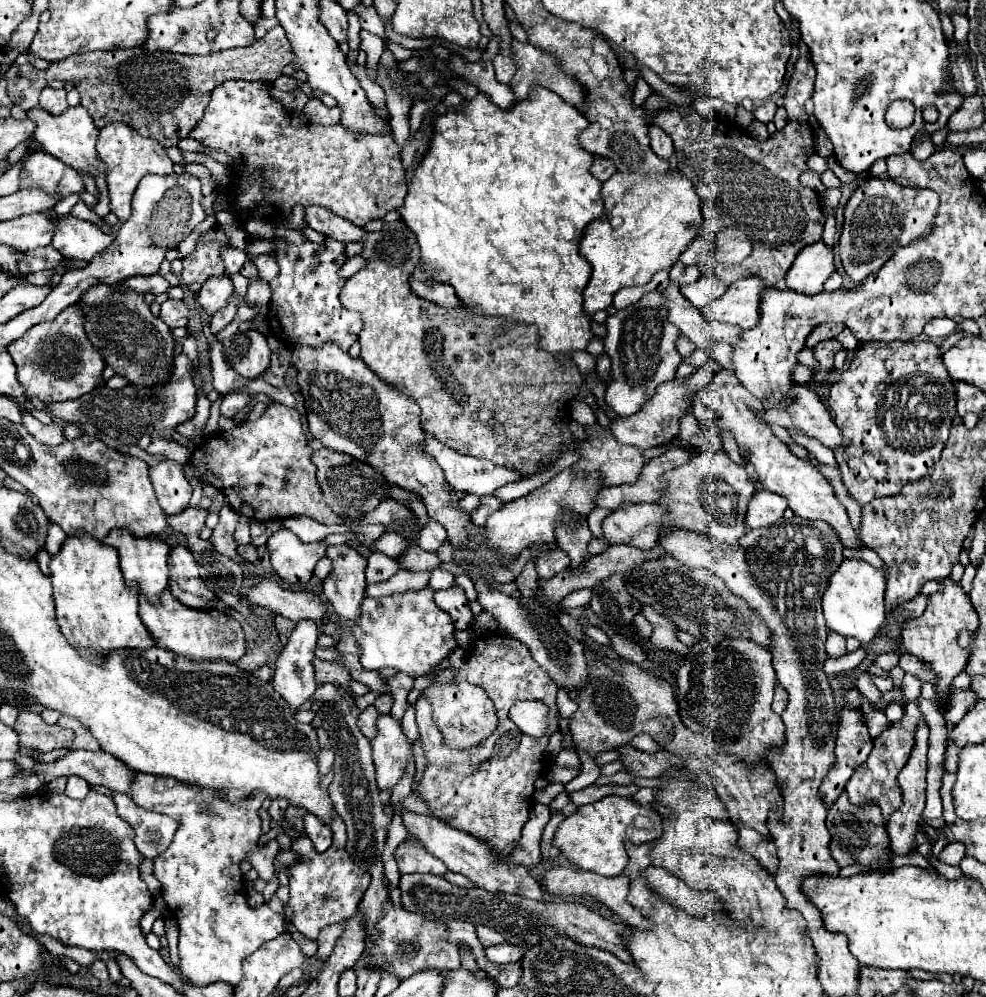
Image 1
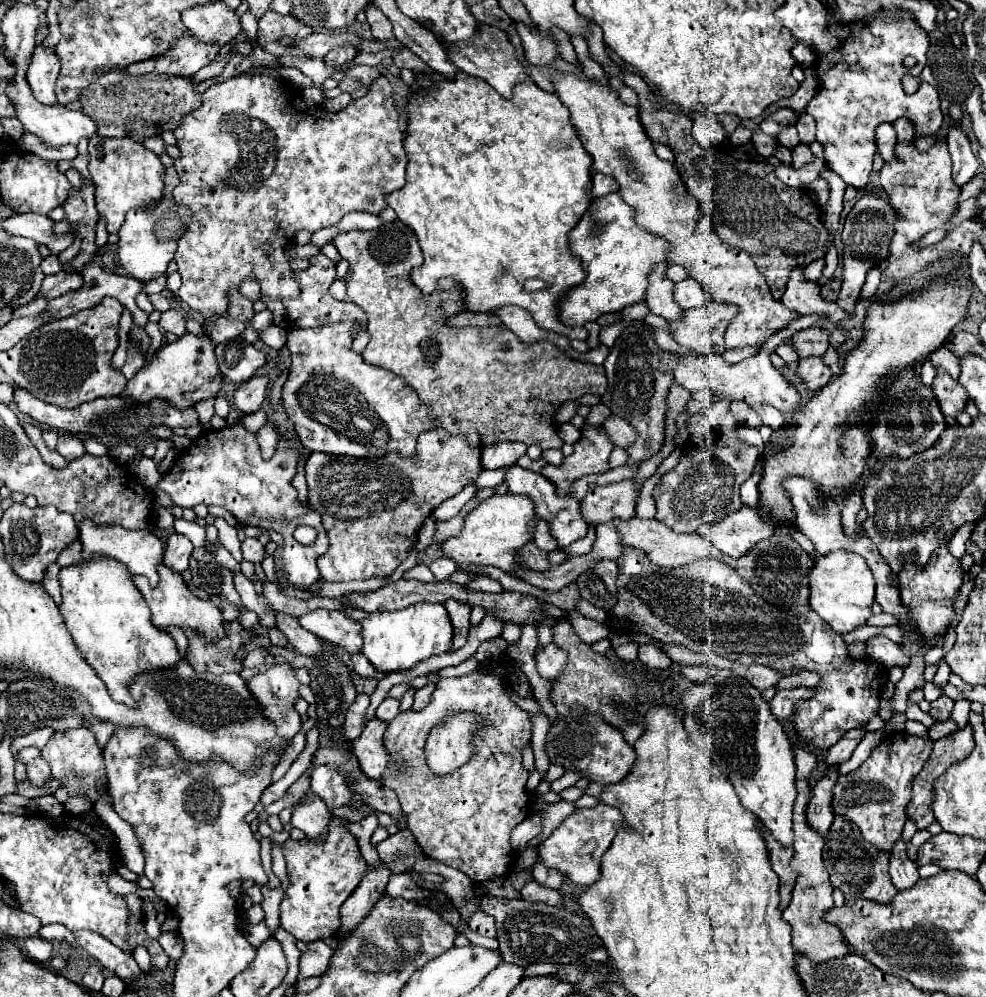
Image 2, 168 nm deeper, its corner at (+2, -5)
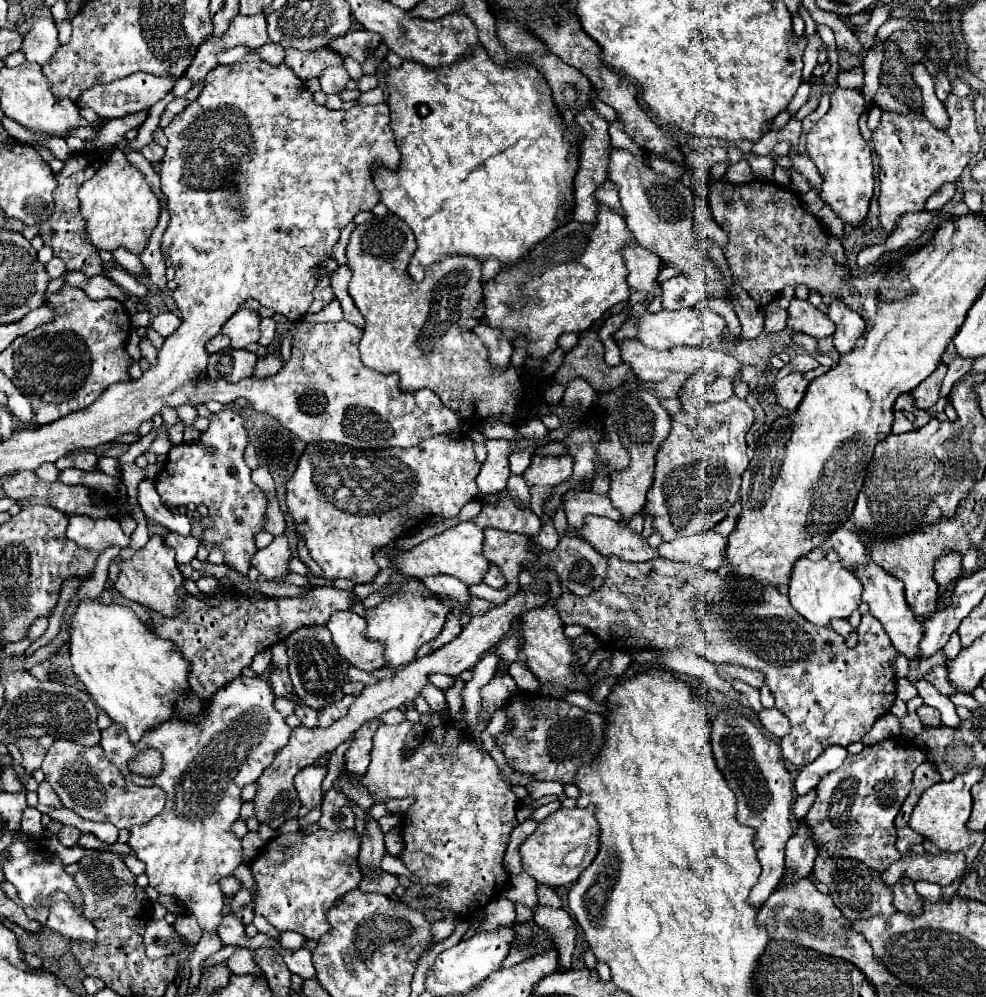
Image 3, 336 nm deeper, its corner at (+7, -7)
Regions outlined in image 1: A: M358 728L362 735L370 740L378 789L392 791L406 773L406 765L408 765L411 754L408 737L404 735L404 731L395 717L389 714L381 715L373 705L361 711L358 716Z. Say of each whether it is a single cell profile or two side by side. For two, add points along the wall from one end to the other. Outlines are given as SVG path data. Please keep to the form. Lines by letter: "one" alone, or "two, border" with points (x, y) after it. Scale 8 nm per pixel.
A: two, border (380, 714), (376, 721), (376, 734), (371, 740)

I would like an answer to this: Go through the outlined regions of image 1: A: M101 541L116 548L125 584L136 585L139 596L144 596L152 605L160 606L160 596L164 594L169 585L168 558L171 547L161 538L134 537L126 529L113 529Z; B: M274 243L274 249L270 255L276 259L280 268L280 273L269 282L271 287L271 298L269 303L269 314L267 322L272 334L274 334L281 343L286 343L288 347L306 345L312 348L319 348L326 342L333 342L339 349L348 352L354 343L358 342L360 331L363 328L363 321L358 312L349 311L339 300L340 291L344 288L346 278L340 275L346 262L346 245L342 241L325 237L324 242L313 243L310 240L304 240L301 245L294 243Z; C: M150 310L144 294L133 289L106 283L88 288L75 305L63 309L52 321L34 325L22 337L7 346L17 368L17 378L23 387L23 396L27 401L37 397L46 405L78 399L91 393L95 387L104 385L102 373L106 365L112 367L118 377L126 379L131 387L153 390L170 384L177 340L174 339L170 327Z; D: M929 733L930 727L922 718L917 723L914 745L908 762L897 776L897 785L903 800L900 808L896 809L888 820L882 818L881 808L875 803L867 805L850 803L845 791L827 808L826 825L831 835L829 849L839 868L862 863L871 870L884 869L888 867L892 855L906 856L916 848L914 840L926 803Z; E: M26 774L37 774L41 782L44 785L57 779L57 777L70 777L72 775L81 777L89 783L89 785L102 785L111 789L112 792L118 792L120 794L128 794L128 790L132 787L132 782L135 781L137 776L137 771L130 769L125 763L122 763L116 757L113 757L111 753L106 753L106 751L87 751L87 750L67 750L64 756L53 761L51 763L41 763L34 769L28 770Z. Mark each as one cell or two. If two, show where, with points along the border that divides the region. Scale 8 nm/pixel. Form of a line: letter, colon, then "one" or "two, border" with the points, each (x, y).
A: one
B: one
C: two, border (75, 303), (83, 315), (83, 331), (91, 345), (101, 356), (105, 365)
D: two, border (885, 820), (884, 827), (889, 839), (888, 850), (892, 854)
E: one

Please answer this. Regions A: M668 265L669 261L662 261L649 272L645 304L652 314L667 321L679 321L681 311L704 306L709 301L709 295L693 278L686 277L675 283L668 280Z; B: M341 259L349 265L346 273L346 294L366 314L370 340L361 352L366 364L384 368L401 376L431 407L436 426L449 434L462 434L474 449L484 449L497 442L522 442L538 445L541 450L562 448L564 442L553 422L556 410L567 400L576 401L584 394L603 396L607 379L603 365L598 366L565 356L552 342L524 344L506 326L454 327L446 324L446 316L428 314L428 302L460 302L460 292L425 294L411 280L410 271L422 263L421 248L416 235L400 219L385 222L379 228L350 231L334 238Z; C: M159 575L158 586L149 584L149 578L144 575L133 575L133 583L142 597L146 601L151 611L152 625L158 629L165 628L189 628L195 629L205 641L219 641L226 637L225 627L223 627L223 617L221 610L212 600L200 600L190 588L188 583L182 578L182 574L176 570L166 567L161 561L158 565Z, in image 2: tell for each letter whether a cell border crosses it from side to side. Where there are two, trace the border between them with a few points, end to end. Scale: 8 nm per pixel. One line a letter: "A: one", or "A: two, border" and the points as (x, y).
A: two, border (675, 283), (673, 285), (672, 297), (675, 304), (681, 310)
B: one
C: one

